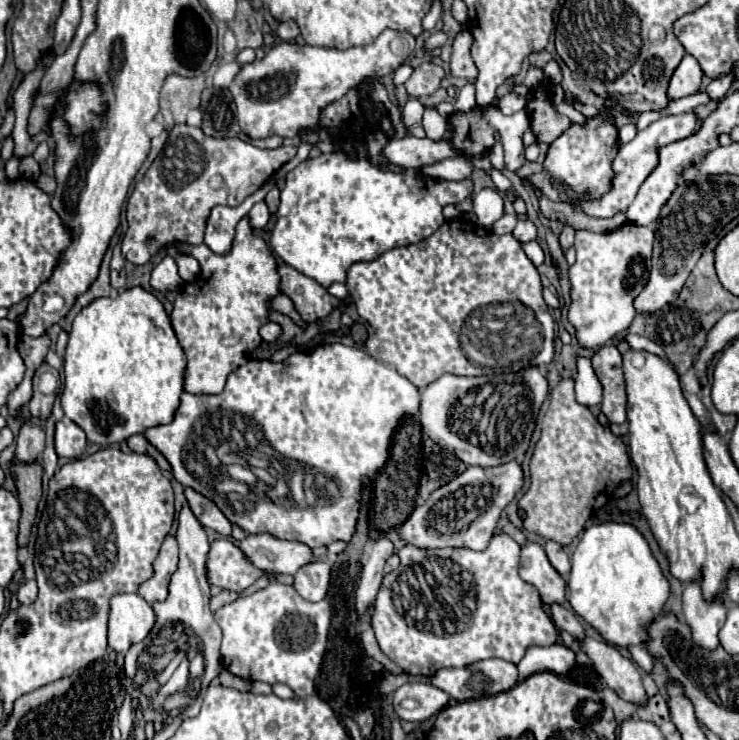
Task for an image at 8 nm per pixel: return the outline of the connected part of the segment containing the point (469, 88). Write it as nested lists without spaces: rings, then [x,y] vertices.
[[[466,83],[462,87],[462,91],[458,93],[456,97],[456,103],[454,103],[454,111],[456,113],[468,113],[470,109],[476,107],[476,99],[474,99],[474,85],[472,83]]]

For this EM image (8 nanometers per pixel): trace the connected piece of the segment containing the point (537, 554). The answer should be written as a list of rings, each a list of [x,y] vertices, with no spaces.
[[[526,543],[522,547],[520,577],[538,589],[540,599],[546,605],[554,605],[554,603],[562,605],[566,601],[566,583],[558,575],[558,571],[550,565],[540,545]]]

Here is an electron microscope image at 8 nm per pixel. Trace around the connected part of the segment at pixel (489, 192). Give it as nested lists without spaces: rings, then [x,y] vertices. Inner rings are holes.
[[[482,189],[474,197],[474,213],[478,215],[478,223],[484,227],[490,227],[496,219],[504,215],[502,197],[494,189]]]

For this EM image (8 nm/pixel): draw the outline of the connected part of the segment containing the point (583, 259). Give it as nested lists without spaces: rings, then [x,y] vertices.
[[[624,223],[610,233],[576,233],[576,263],[568,269],[572,305],[568,319],[576,327],[576,337],[582,347],[598,347],[616,333],[628,329],[636,311],[632,299],[644,289],[650,273],[654,231],[650,227]]]

